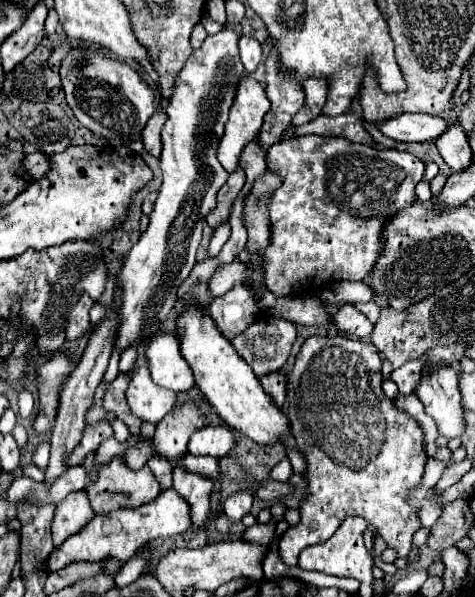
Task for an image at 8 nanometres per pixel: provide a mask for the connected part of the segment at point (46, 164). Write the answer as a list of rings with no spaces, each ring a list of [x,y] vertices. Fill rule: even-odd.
[[[34,151],[34,153],[26,155],[24,167],[28,169],[28,173],[30,173],[32,179],[42,179],[48,173],[48,169],[50,169],[50,155]]]

